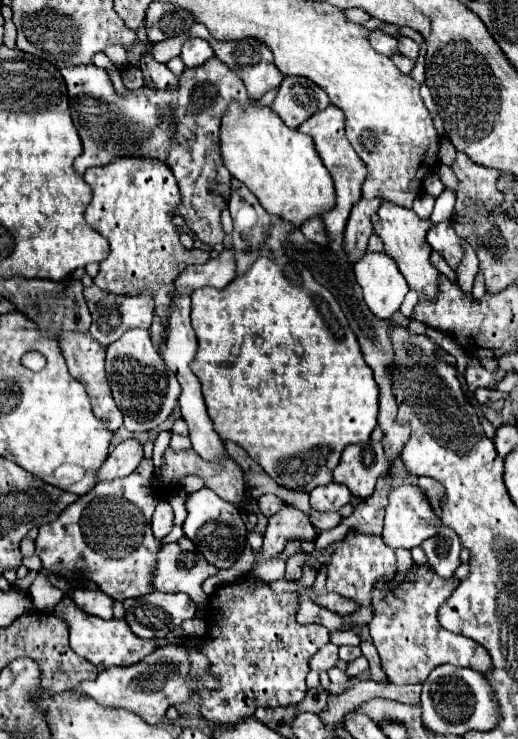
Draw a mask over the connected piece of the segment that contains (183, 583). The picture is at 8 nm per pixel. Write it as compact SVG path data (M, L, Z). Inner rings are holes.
M182 537L176 543L168 543L162 545L160 551L156 553L156 567L152 571L152 587L156 591L164 591L164 593L188 593L192 597L192 601L200 607L208 603L208 595L202 591L202 583L216 573L216 567L208 565L204 561L204 557L200 557L200 553L196 551L196 547L192 545L192 541L188 541L188 537Z

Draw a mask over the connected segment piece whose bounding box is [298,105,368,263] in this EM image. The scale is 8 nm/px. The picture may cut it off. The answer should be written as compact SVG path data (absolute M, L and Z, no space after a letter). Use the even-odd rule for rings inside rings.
M328 105L324 111L312 115L308 121L304 121L298 131L302 133L308 133L314 137L314 145L316 145L316 151L318 155L322 157L322 163L326 165L326 169L330 171L332 175L332 181L334 181L334 189L336 189L336 205L322 213L322 223L326 227L326 235L328 235L328 249L338 255L342 261L350 263L346 251L344 251L344 229L346 229L346 221L348 221L348 215L350 215L350 209L352 205L362 197L362 183L366 179L366 165L364 161L358 157L358 153L352 149L350 141L346 139L346 133L344 133L344 125L346 125L346 119L344 119L344 113L334 107L334 105Z

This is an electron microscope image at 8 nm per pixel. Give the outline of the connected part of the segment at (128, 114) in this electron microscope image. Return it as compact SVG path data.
M212 57L202 67L186 69L178 77L180 89L176 89L176 93L140 87L128 91L124 97L114 91L108 73L94 65L62 67L60 75L66 81L72 119L84 145L82 155L74 161L76 171L84 173L84 169L92 165L104 165L104 161L112 161L112 157L120 157L120 153L160 157L180 185L182 205L178 215L186 219L186 225L202 243L222 243L220 211L228 205L232 175L220 155L220 119L230 101L248 101L246 87L238 73L228 69L218 57Z

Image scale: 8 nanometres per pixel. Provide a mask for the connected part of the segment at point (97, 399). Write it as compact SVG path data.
M58 331L58 341L60 341L62 355L64 355L66 363L68 363L70 375L76 377L78 381L82 381L86 385L86 389L88 389L94 413L106 421L110 431L116 431L122 425L122 413L120 413L120 409L116 407L116 403L112 399L110 385L108 385L108 379L106 379L106 371L104 371L106 349L88 331L86 333L80 333L80 331Z

